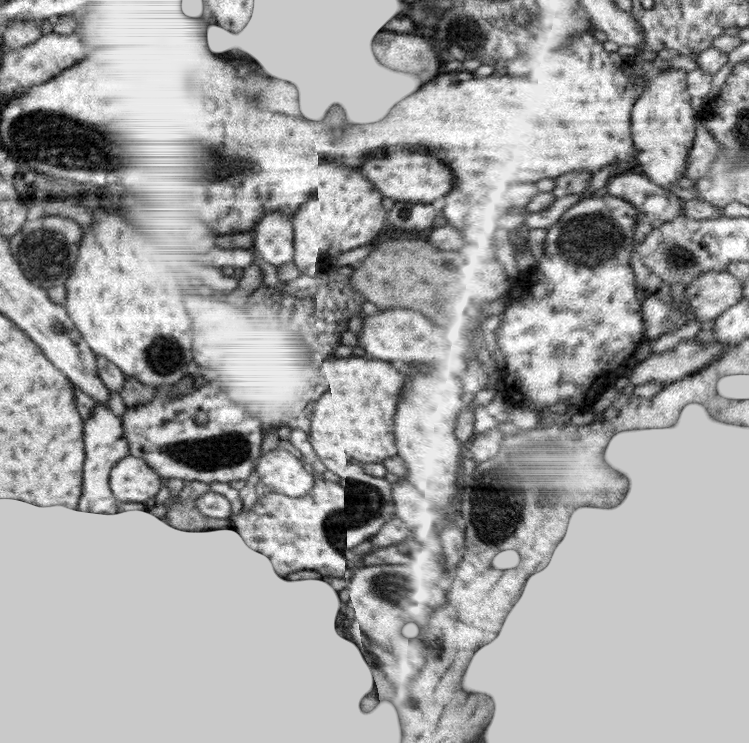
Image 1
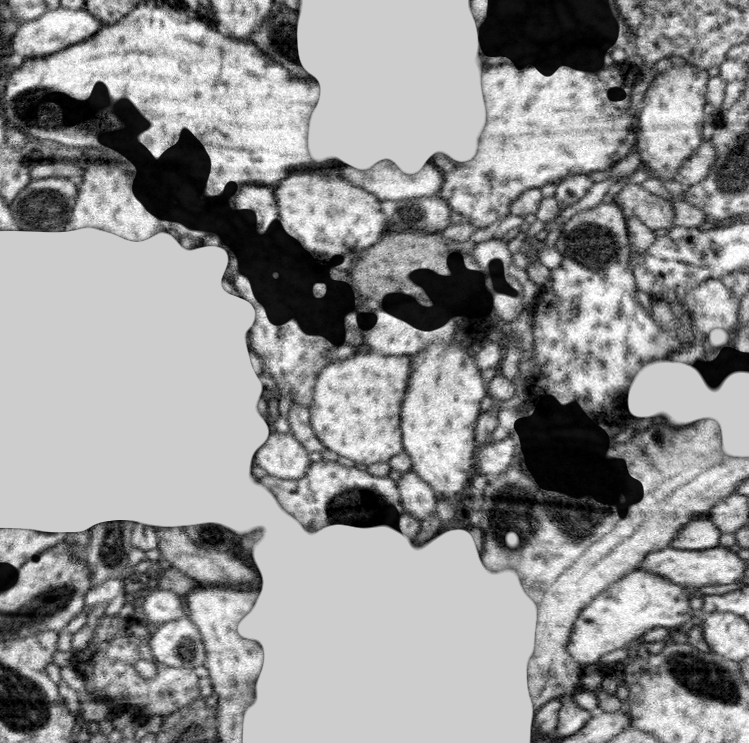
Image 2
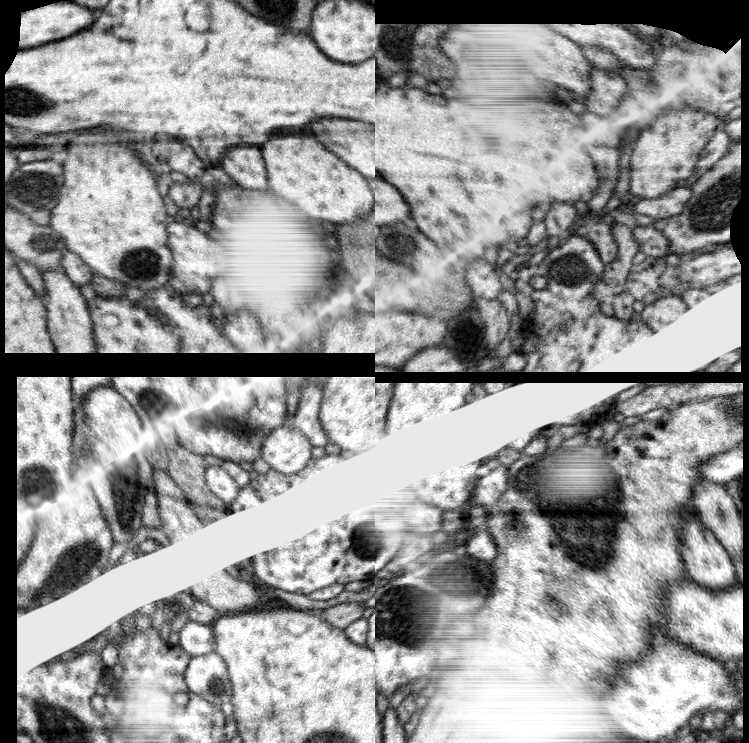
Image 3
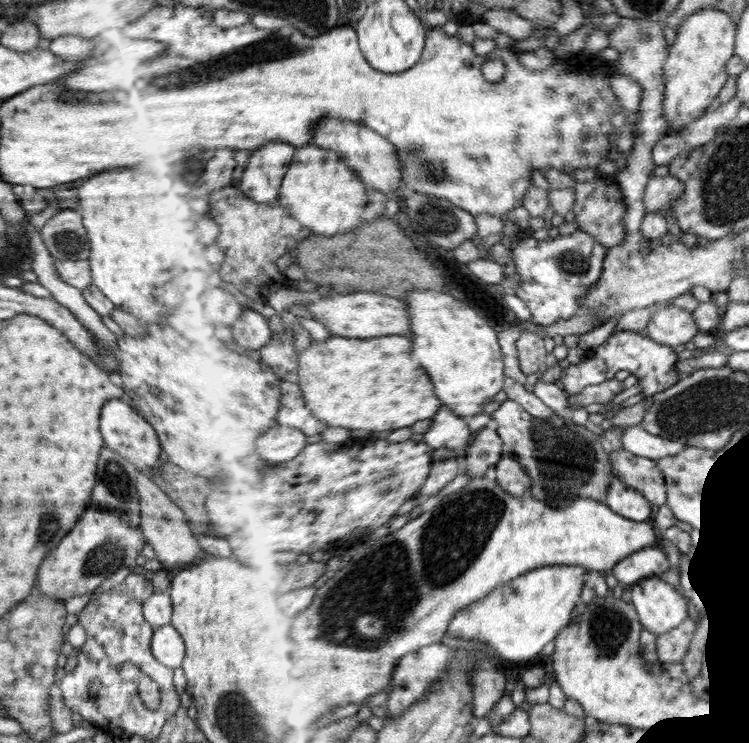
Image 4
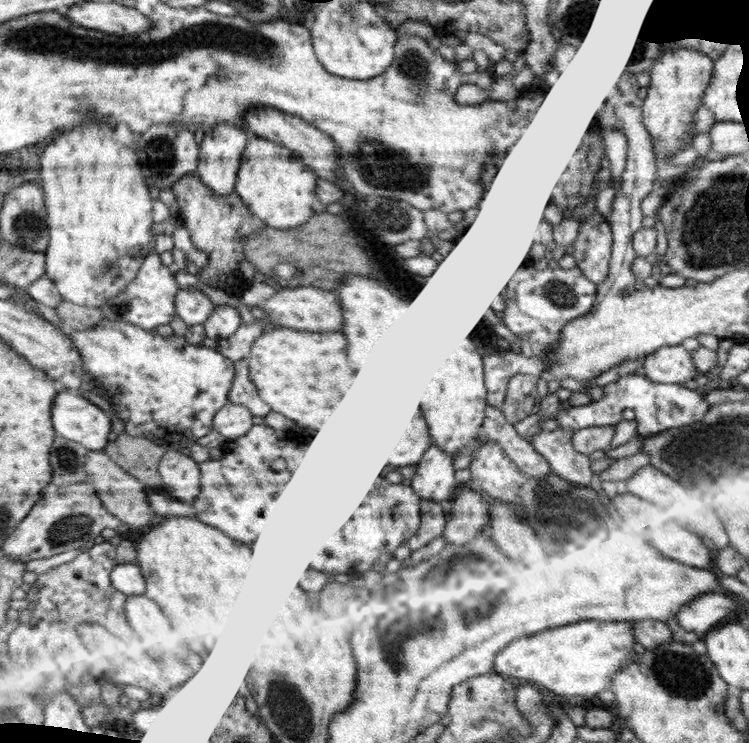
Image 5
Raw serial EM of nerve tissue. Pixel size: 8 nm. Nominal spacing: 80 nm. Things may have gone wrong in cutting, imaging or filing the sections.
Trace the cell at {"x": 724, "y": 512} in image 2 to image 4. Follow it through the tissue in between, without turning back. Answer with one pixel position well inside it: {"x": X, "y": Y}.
{"x": 643, "y": 474}

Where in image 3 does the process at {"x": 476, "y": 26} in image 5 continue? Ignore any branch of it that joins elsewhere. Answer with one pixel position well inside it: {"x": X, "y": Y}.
{"x": 396, "y": 29}

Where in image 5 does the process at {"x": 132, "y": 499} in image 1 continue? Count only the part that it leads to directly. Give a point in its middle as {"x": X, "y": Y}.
{"x": 80, "y": 420}

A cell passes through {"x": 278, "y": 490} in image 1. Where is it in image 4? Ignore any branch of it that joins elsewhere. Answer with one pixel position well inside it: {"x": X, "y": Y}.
{"x": 280, "y": 445}

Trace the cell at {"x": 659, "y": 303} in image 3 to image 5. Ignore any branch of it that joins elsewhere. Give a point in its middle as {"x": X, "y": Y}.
{"x": 672, "y": 364}

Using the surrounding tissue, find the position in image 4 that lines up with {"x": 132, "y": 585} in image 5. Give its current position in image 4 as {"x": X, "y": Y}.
{"x": 160, "y": 616}

